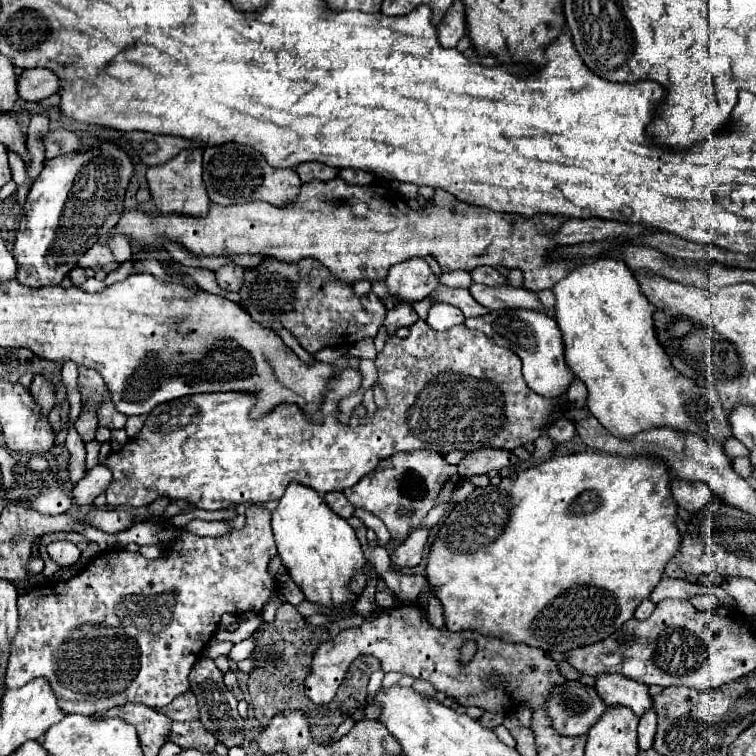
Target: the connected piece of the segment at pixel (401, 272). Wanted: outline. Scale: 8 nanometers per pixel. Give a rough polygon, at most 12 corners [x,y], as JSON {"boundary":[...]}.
{"boundary":[[423,257],[391,267],[391,295],[411,303],[439,285]]}

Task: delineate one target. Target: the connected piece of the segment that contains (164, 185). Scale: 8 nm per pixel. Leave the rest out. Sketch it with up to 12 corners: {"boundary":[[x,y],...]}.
{"boundary":[[189,147],[149,167],[161,213],[207,215],[203,149]]}

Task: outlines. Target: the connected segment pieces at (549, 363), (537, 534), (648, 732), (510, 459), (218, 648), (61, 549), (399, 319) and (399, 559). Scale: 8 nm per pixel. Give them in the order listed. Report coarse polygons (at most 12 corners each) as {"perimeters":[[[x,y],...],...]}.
{"perimeters":[[[533,309],[465,319],[523,361],[527,385],[559,397],[573,381],[555,319]],[[577,451],[475,489],[451,631],[559,651],[679,553],[667,465]],[[655,709],[639,721],[639,751],[651,749],[657,731]],[[477,449],[457,467],[461,477],[485,475],[515,465],[505,449]],[[231,641],[211,643],[207,647],[211,659],[229,655]],[[69,541],[47,545],[47,553],[61,565],[75,565],[81,557]],[[399,303],[387,313],[383,325],[389,335],[397,327],[413,325],[419,315],[411,305]],[[415,529],[395,551],[395,567],[415,567],[431,529]]]}

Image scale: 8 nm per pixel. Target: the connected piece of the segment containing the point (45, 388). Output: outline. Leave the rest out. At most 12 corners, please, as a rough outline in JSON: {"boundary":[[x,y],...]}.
{"boundary":[[35,375],[29,393],[43,415],[55,405],[53,387]]}

